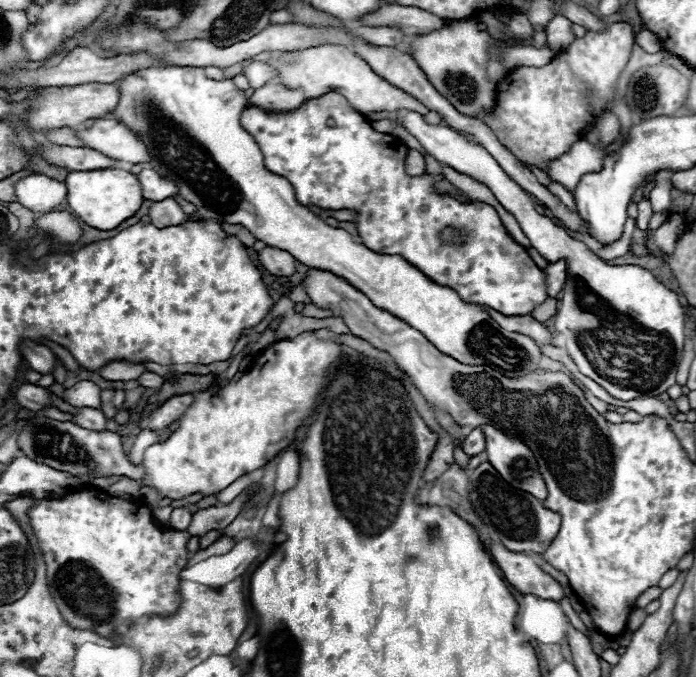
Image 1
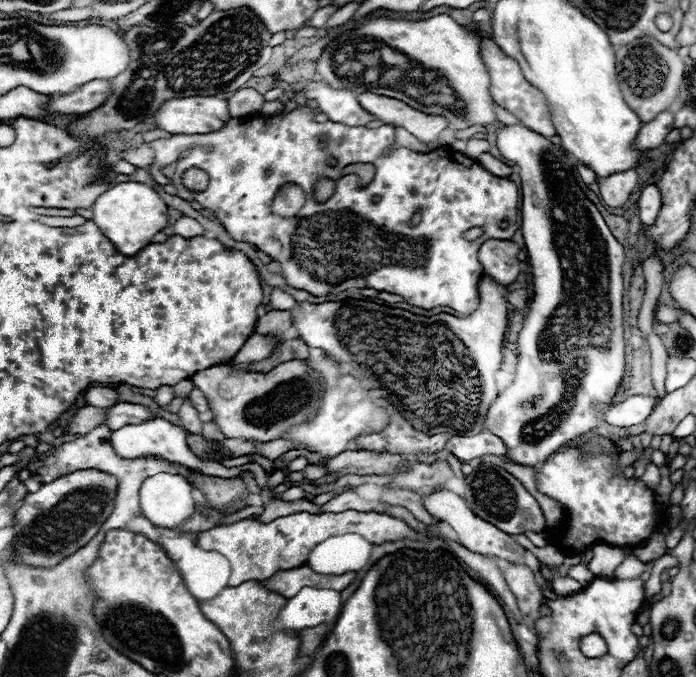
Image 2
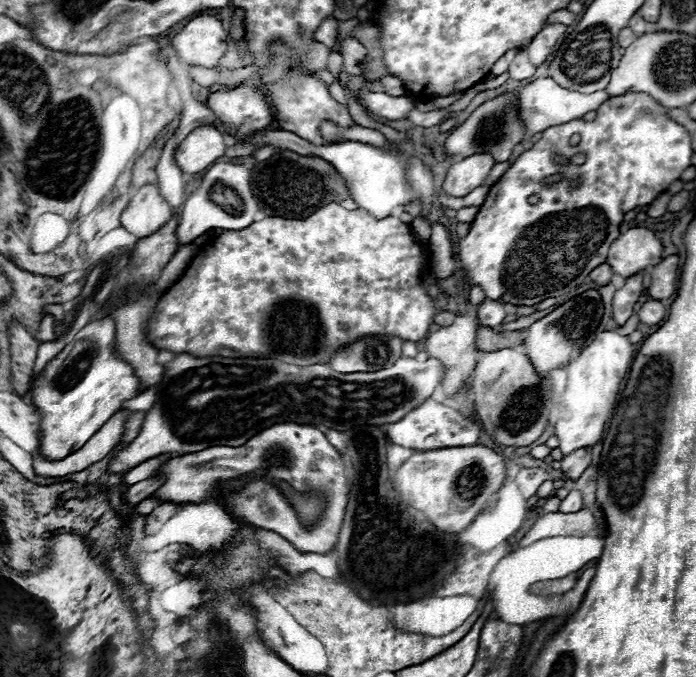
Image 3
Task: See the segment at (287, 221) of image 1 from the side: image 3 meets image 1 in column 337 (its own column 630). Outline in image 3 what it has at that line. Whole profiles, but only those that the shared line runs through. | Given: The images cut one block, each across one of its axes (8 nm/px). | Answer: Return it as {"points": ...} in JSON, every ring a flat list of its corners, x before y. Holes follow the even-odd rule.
{"points":[[630,228,620,234,608,252,606,262,612,270,624,278,654,266,662,260,662,242,648,228]]}

